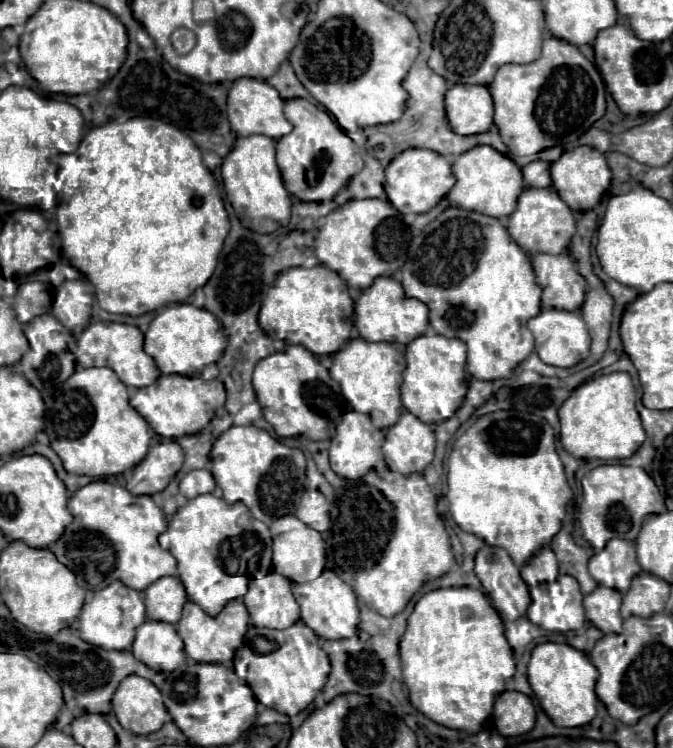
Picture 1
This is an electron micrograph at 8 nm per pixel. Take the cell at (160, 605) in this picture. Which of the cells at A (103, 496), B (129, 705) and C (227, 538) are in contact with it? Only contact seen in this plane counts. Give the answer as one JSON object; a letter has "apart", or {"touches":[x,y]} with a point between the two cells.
{"A":{"touches":[157,579]},"B":"apart","C":{"touches":[183,586]}}

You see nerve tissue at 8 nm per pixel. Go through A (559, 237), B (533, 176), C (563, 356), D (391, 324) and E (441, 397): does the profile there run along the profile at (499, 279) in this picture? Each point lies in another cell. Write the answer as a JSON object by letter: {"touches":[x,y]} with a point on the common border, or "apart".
{"A":{"touches":[512,239]},"B":"apart","C":{"touches":[531,330]},"D":{"touches":[419,301]},"E":{"touches":[460,340]}}

